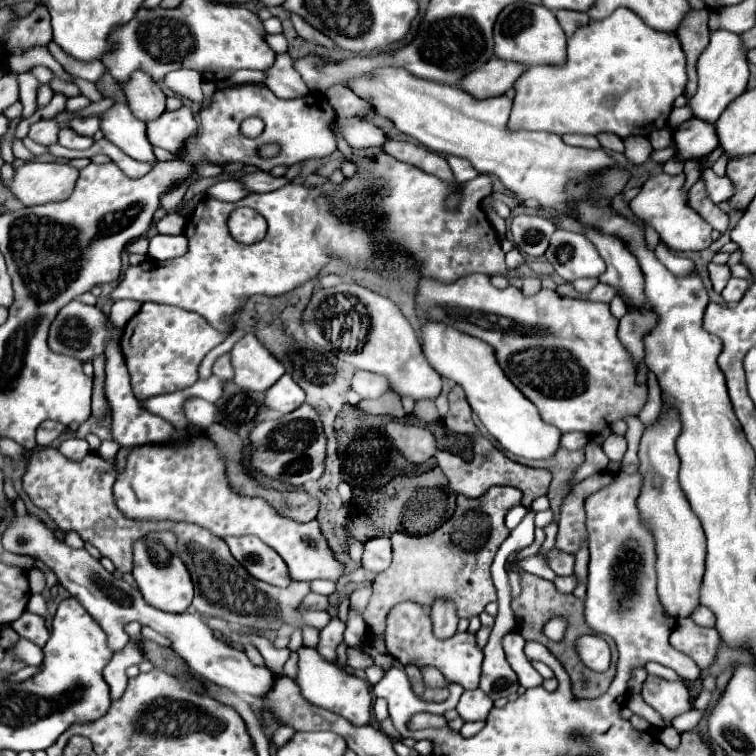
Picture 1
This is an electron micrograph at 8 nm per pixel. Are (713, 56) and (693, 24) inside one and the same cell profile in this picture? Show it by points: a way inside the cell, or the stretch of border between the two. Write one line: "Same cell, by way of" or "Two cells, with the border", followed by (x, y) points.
Two cells, with the border (688, 99), (690, 99), (690, 97), (693, 97), (696, 94), (698, 86), (696, 65), (700, 55), (706, 50), (706, 47), (709, 45), (711, 32)

